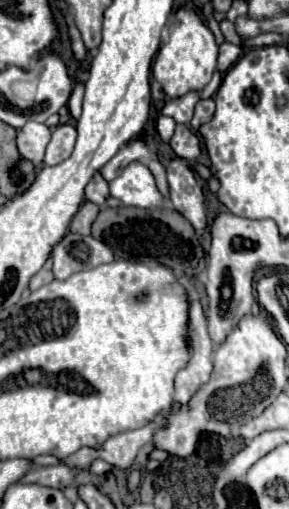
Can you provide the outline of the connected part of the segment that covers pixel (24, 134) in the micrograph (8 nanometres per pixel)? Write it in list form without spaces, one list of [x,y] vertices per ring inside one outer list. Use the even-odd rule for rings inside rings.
[[[28,121],[28,125],[24,125],[18,131],[18,139],[16,139],[18,151],[20,151],[22,159],[32,161],[32,165],[36,169],[42,165],[48,143],[50,143],[50,129],[44,123]]]

